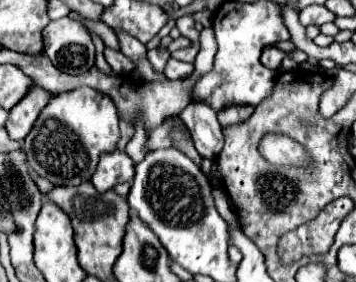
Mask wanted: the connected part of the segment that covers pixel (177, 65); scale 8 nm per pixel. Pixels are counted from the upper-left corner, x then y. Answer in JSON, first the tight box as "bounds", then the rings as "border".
{"bounds":[164,57,194,79],"border":[[[170,57],[168,63],[166,63],[166,69],[164,69],[164,75],[166,75],[168,79],[184,79],[184,77],[188,77],[192,71],[194,71],[194,65],[192,65],[192,63],[184,63],[184,61],[178,61],[178,59]]]}

